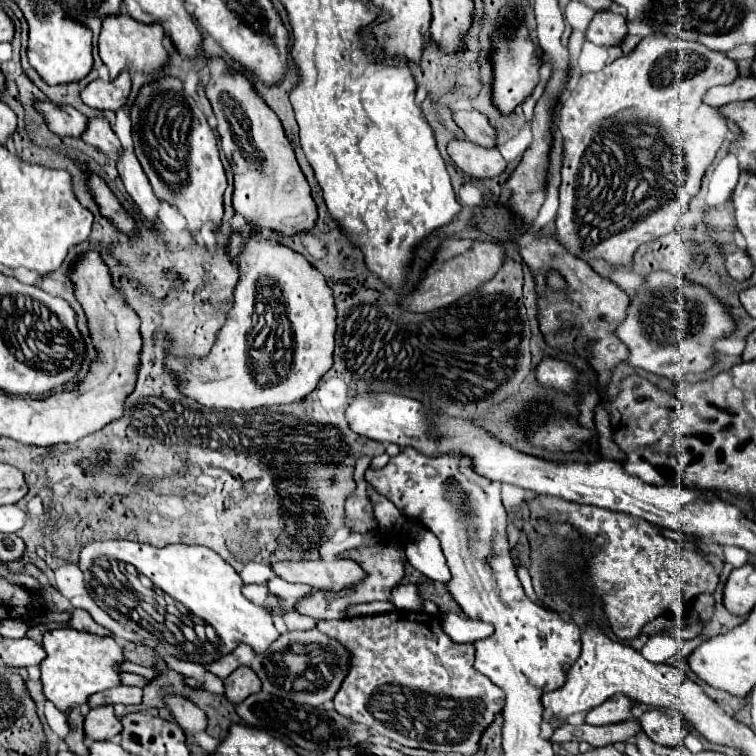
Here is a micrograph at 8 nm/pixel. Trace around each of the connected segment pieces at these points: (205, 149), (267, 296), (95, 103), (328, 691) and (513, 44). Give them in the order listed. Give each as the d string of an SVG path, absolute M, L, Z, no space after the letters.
M162 76L160 80L142 86L130 110L130 118L134 152L154 194L178 208L192 238L198 238L204 224L212 224L212 228L220 232L226 174L220 162L216 136L196 102L184 92L182 82L172 76Z
M230 238L230 258L240 266L240 282L234 290L234 306L218 334L212 352L202 360L168 358L166 368L178 374L182 392L192 400L218 410L252 410L274 404L292 404L308 396L332 366L336 312L334 298L324 276L310 262L268 238Z
M126 70L112 82L94 80L82 90L82 102L100 112L106 112L106 110L116 112L128 102L130 86L132 86L132 82L130 82L130 74Z
M316 628L306 630L306 632L286 632L282 634L266 652L254 654L250 646L240 644L232 654L216 660L210 664L210 672L214 672L220 678L228 678L236 668L248 666L252 668L260 680L262 680L262 690L282 696L288 700L294 700L298 704L308 704L308 706L322 706L326 700L332 700L334 694L338 692L346 668L348 668L348 652L342 644L336 640L328 638L326 634L318 632Z
M520 28L516 36L512 38L496 38L496 48L494 48L494 104L500 108L500 112L508 114L518 106L528 94L532 94L534 86L540 82L538 68L542 64L542 56L536 50L536 46L528 40L526 30Z

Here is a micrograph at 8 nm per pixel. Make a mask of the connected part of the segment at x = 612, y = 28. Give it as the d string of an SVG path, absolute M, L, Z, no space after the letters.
M600 10L586 28L586 40L598 46L614 46L626 36L626 18L616 10Z

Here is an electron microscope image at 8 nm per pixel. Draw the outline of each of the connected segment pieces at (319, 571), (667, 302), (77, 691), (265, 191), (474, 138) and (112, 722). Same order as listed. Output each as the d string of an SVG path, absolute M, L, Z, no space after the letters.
M338 558L338 560L308 560L308 562L276 562L272 564L274 572L288 582L308 584L316 590L340 592L342 588L358 584L366 578L366 572L358 562Z
M652 272L632 296L630 312L616 336L630 348L628 364L658 376L684 380L688 372L704 372L714 364L714 342L734 330L734 320L714 296L668 272Z
M64 626L44 632L42 646L46 650L46 658L40 662L44 696L62 712L68 712L72 706L82 706L86 704L88 696L120 684L120 670L116 664L120 664L124 656L122 648L112 636L94 636L90 632L78 632Z
M210 60L208 68L210 68L210 82L206 86L206 96L218 120L216 130L220 134L222 150L234 170L234 212L242 216L254 232L270 230L282 238L310 232L316 226L316 218L318 218L316 202L310 194L310 186L298 166L298 160L294 156L294 150L290 146L290 140L284 134L278 116L252 90L252 82L244 74L230 70L222 60Z
M476 110L454 112L454 122L464 130L466 138L484 148L496 148L496 128Z
M112 706L92 708L84 720L86 740L112 740L116 734L120 734L120 730L122 724L114 716Z

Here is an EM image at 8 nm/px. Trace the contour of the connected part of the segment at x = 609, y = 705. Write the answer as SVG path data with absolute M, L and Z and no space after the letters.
M614 696L610 700L602 702L598 708L590 710L584 720L588 724L596 724L596 726L622 722L622 720L630 718L630 706L632 706L632 702L626 696Z

